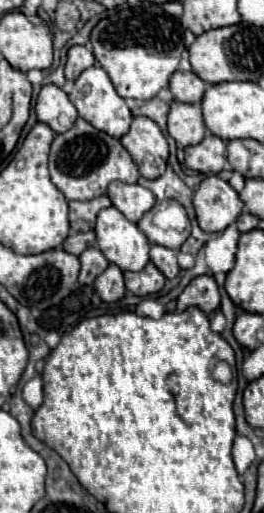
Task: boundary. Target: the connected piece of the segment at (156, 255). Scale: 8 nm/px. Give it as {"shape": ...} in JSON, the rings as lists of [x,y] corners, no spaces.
{"shape":[[[151,246],[151,262],[165,274],[165,278],[175,278],[181,270],[177,264],[177,250],[165,246]]]}

